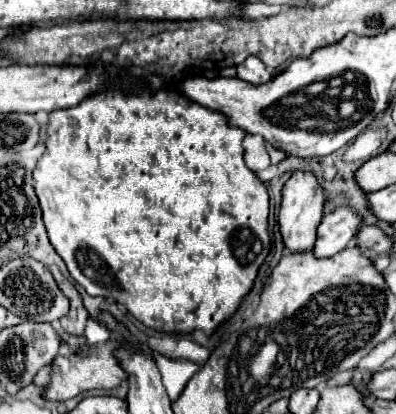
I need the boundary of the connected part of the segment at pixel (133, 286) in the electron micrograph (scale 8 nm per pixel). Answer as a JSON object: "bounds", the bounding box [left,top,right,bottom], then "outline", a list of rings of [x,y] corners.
{"bounds":[33,80,269,336],"outline":[[[137,80],[131,82],[135,92],[127,94],[119,84],[103,88],[99,94],[89,94],[85,100],[73,108],[53,110],[49,114],[47,124],[47,140],[45,152],[39,158],[33,180],[35,180],[35,194],[39,198],[39,206],[43,210],[43,222],[49,234],[49,240],[57,254],[67,264],[67,270],[75,282],[79,282],[87,294],[103,296],[109,302],[121,302],[125,308],[141,320],[145,326],[153,330],[187,330],[187,332],[167,332],[167,334],[191,334],[193,330],[203,330],[207,336],[215,332],[215,328],[225,322],[233,312],[239,308],[241,298],[251,290],[253,280],[257,276],[259,266],[263,264],[265,256],[269,254],[269,230],[267,230],[267,216],[269,216],[269,194],[265,184],[245,166],[243,162],[243,138],[245,132],[233,126],[227,126],[227,118],[223,114],[203,108],[197,102],[191,102],[187,96],[175,92],[171,86],[151,90],[147,82]]]}

